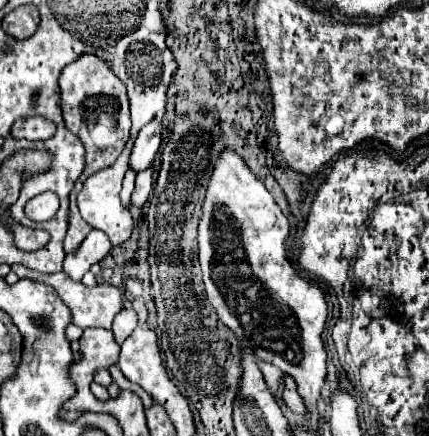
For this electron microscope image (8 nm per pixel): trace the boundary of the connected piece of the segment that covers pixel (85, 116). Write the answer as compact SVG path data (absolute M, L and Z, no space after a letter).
M85 53L73 63L69 63L61 71L59 87L61 87L61 109L63 109L65 127L73 131L85 147L85 171L81 179L77 179L73 193L71 193L69 229L65 237L65 253L73 253L93 229L87 221L81 219L79 209L77 209L75 199L81 191L81 185L85 177L89 177L93 171L99 171L117 159L117 155L121 153L121 149L125 147L129 139L131 119L129 119L129 97L127 97L123 81L113 73L113 69L103 59L99 59L93 53Z

